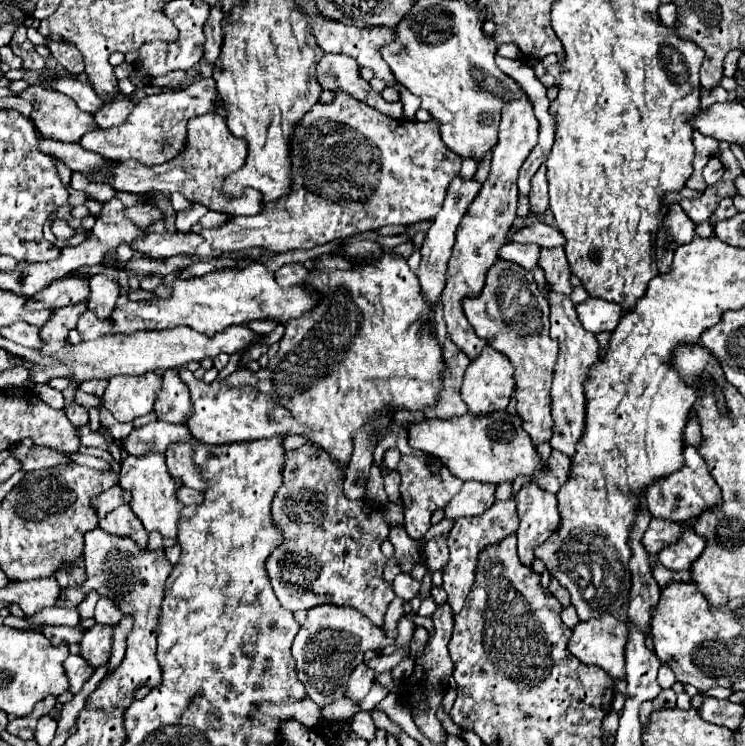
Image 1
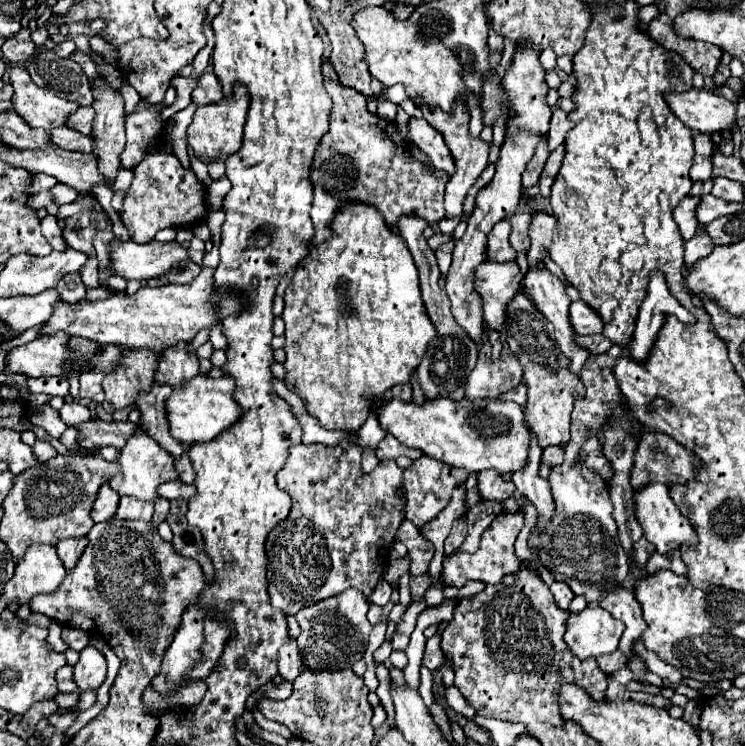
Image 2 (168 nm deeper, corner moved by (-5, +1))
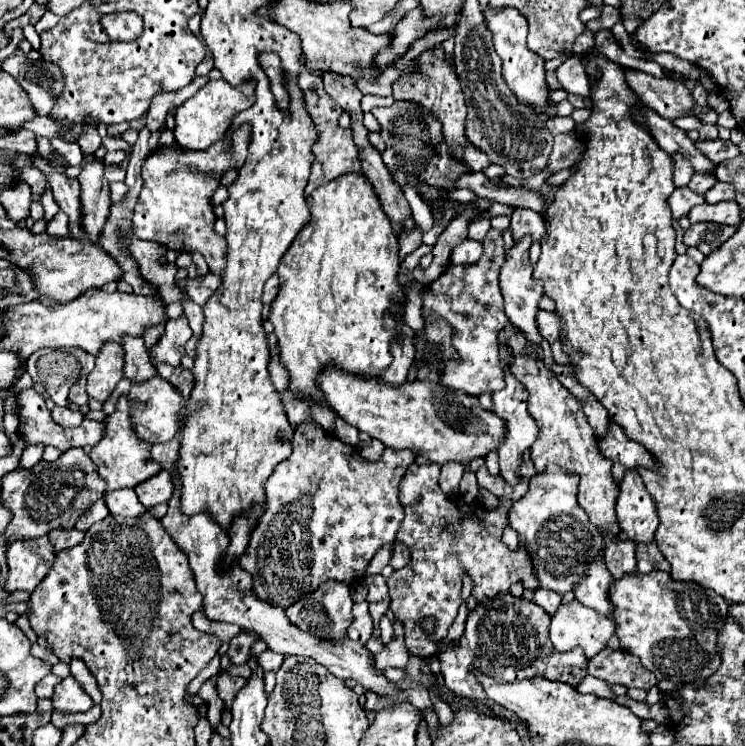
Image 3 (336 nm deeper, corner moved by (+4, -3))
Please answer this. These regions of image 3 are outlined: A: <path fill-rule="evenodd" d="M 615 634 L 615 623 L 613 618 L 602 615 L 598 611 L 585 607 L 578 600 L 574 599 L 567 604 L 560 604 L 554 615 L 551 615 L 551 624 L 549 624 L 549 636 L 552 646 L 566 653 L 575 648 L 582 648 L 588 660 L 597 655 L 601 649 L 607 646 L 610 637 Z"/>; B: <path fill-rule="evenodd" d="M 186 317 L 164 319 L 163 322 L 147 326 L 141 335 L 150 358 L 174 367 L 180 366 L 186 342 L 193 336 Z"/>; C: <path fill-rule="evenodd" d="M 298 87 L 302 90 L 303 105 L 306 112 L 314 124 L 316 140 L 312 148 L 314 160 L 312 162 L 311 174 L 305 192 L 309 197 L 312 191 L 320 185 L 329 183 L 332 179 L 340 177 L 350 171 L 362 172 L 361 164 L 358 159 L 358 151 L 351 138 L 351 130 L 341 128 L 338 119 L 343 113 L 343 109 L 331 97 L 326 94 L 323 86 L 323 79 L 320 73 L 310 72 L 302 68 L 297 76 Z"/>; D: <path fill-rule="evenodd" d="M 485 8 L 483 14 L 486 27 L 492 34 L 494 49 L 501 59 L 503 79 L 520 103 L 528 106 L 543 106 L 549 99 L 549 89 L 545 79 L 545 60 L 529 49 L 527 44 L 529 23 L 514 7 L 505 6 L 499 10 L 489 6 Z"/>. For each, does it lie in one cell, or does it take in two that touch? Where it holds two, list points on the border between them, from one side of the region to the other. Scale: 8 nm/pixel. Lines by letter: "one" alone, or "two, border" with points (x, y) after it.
A: one
B: two, border (164, 321), (163, 333), (149, 351)
C: one
D: one

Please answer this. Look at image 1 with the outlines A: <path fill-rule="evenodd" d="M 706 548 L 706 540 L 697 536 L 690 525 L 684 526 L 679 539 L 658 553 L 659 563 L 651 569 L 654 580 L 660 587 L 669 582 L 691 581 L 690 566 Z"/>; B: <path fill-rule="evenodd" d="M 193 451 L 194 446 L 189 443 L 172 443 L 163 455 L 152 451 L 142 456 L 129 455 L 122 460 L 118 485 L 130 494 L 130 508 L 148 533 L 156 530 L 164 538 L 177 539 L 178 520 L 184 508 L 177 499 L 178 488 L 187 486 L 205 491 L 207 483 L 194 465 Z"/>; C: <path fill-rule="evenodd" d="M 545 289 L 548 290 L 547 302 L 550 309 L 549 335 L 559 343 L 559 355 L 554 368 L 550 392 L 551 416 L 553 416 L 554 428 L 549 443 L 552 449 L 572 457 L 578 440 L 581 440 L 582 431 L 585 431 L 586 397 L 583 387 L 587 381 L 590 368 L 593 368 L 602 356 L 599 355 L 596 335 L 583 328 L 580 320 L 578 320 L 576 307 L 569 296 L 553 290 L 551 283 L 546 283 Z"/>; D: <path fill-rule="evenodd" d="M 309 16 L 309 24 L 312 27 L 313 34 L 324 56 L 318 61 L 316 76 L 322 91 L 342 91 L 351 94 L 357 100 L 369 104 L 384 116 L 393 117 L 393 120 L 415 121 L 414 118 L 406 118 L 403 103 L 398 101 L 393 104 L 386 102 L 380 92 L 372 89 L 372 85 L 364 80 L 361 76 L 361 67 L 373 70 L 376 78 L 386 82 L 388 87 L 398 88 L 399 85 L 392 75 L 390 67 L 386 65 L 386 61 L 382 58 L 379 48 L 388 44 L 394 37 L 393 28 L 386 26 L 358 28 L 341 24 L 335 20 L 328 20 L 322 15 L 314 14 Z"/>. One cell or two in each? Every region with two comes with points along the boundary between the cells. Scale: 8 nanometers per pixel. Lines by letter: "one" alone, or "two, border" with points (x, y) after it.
A: two, border (658, 563), (670, 569), (686, 569), (688, 571)
B: two, border (163, 454), (167, 470), (183, 485)
C: one
D: two, border (325, 53), (333, 52), (350, 55), (361, 66)

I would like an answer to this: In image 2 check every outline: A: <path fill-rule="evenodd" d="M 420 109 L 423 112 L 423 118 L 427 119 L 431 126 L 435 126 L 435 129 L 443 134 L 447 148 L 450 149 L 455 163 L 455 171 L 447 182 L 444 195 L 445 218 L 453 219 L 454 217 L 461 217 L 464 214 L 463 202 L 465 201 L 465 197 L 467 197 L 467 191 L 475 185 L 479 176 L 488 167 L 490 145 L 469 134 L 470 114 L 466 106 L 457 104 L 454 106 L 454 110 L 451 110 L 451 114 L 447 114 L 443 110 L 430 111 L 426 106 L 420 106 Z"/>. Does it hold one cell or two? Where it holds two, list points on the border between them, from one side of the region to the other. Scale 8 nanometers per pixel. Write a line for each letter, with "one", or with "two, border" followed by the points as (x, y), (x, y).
A: one

